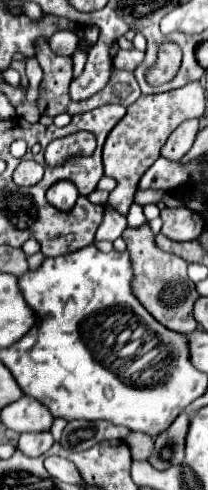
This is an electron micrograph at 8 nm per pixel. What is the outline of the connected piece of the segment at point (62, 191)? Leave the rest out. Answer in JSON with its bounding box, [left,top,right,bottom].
[46,180,78,212]

